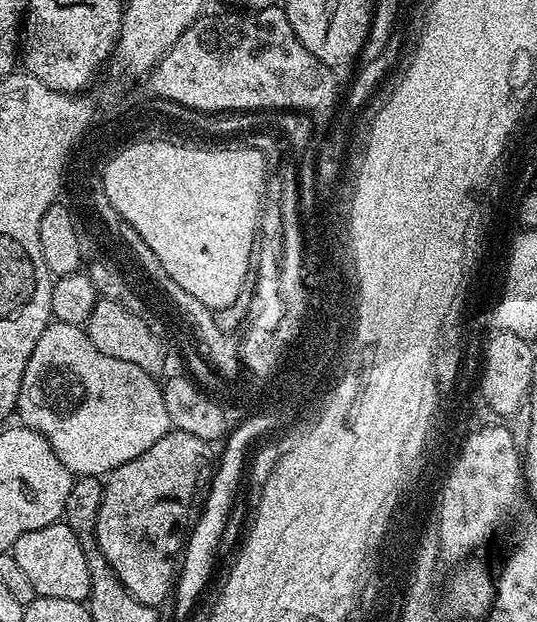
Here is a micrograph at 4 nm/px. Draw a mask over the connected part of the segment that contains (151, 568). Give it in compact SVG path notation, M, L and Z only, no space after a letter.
M170 430L146 454L130 458L122 466L107 473L104 484L104 497L96 519L96 537L106 554L106 562L122 582L122 586L138 602L151 605L163 605L163 600L173 595L178 579L178 561L187 545L188 537L200 520L204 504L208 500L208 491L212 488L212 477L216 474L218 452L209 441L194 438L194 434Z

